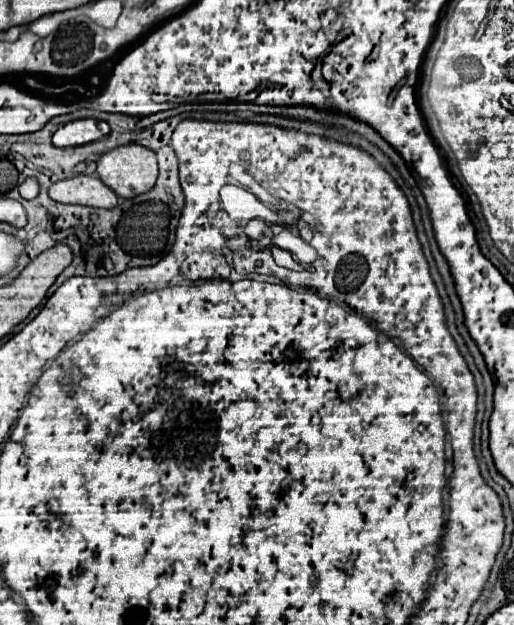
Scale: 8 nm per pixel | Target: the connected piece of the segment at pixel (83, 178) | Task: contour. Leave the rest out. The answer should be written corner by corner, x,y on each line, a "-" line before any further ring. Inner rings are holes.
75,175
61,179
49,187
49,197
59,203
79,203
89,207
111,209
117,205
117,195
95,175

